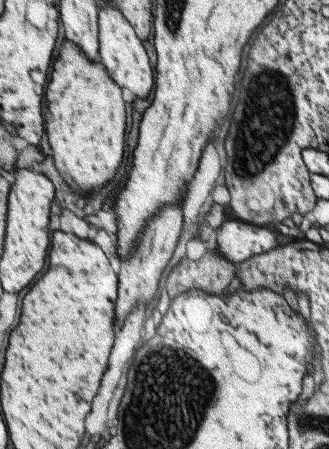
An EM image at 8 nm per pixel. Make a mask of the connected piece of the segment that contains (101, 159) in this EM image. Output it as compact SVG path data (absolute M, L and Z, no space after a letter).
M66 40L63 48L60 49L59 60L55 63L54 79L51 81L51 86L48 88L48 111L47 111L47 137L49 144L51 144L51 154L56 158L56 163L61 174L67 179L67 182L74 188L74 191L79 193L80 196L87 196L103 186L107 186L121 170L125 154L127 154L127 128L129 128L129 112L127 112L127 103L125 102L125 94L123 94L123 85L120 85L114 76L111 76L110 70L107 65L101 61L96 61L91 58L86 50L79 44L73 41Z

